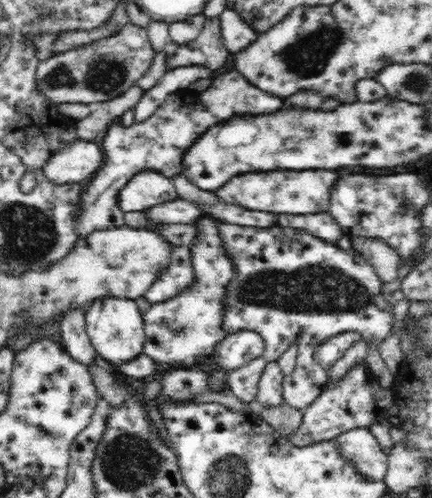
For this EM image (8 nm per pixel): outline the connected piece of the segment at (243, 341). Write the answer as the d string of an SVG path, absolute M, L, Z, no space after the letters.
M240 331L228 336L215 345L211 359L215 367L230 372L250 363L264 352L264 341L252 331Z

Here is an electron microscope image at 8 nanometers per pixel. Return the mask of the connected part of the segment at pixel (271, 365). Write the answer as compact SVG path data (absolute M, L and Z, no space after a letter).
M277 361L268 362L259 378L257 402L264 408L277 407L283 404L284 378Z

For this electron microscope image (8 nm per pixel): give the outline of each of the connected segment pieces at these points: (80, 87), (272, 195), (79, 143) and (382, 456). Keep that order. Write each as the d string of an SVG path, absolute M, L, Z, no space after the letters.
M127 25L115 35L103 38L70 50L55 54L52 58L39 62L36 70L36 91L44 95L50 103L92 105L111 101L129 94L132 84L150 68L155 51L144 28Z
M282 170L282 172L246 173L232 177L215 193L228 204L250 210L274 214L316 214L327 212L330 206L332 186L338 180L338 172L332 170Z
M76 139L62 144L40 169L55 184L87 182L100 170L104 155L98 141Z
M369 427L349 430L335 440L340 452L354 464L358 473L376 482L385 481L388 456L370 433Z

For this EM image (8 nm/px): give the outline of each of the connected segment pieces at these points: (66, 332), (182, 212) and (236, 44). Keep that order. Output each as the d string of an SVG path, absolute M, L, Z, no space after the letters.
M71 309L59 323L64 349L73 359L86 365L96 363L96 349L86 334L84 322L83 309Z
M184 199L164 202L164 204L152 206L151 209L148 208L147 210L152 224L176 223L189 225L194 224L202 216L202 210L198 205Z
M224 10L219 17L221 35L226 49L238 54L238 51L244 51L248 46L252 46L258 38L258 33L254 31L234 10Z

